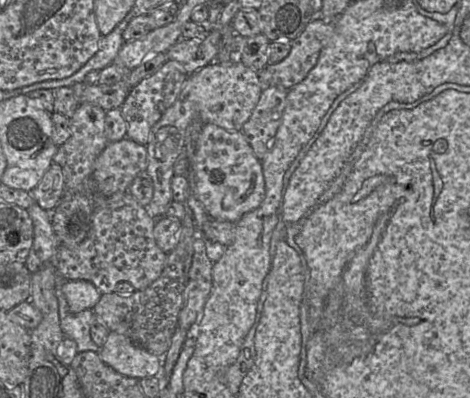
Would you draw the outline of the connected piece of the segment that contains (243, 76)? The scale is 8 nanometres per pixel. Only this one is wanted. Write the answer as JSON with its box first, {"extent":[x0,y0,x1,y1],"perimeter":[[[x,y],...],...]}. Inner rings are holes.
{"extent":[145,59,264,220],"perimeter":[[[238,59],[226,63],[212,62],[188,75],[174,104],[152,127],[147,148],[146,172],[153,182],[153,197],[145,208],[154,220],[166,216],[171,202],[171,180],[174,165],[179,157],[184,157],[187,128],[194,115],[200,115],[204,124],[212,123],[228,131],[240,131],[257,105],[264,86],[259,71],[246,67]]]}

